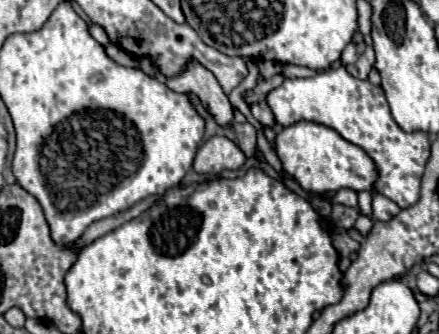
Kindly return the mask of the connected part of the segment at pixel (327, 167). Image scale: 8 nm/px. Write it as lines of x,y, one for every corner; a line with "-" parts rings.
300,121
280,131
276,135
276,153
284,169
310,195
318,195
324,191
338,191
338,189
352,189
356,193
374,191
378,179
376,163
360,147
348,143
336,131
318,123

